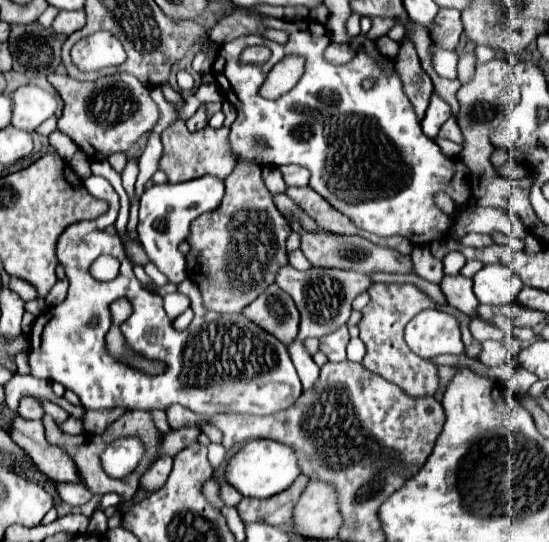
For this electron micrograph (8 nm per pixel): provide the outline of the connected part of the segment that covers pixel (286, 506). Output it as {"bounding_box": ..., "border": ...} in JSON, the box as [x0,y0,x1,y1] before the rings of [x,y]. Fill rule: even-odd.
{"bounding_box":[236,474,308,526],"border":[[[300,474],[288,490],[284,490],[272,498],[264,498],[264,500],[242,498],[236,504],[236,510],[238,510],[240,518],[244,520],[244,524],[264,522],[270,526],[284,526],[292,520],[292,508],[294,508],[296,500],[300,498],[306,484],[308,484],[308,478],[304,474]]]}

